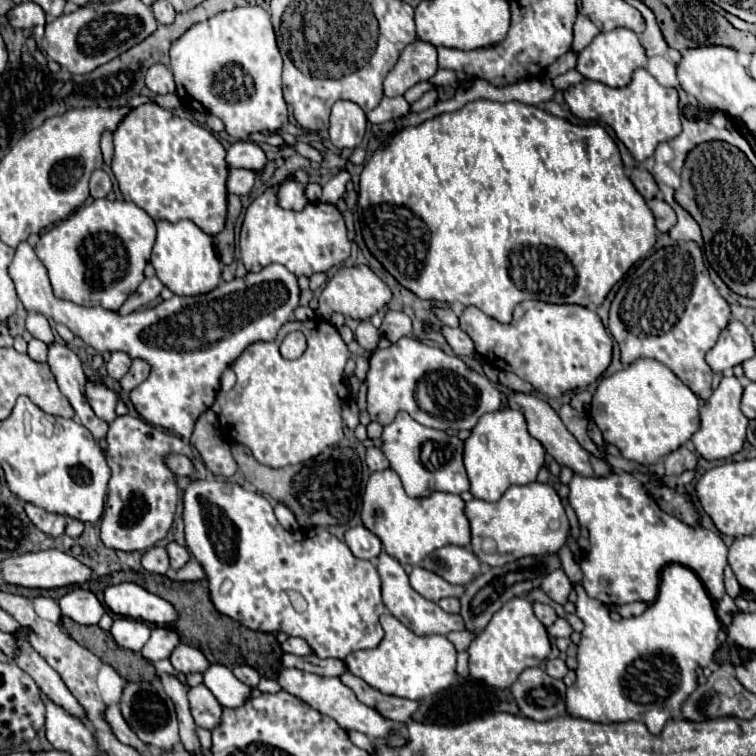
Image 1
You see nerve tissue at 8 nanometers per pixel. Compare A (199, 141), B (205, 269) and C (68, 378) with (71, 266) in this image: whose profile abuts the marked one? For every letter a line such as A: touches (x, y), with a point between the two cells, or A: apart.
A: touches (140, 207)
B: touches (154, 241)
C: apart

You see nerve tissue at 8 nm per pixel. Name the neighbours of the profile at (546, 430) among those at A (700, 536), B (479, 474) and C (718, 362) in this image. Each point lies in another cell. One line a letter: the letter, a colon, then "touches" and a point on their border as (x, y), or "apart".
A: touches (593, 475)
B: touches (528, 430)
C: apart

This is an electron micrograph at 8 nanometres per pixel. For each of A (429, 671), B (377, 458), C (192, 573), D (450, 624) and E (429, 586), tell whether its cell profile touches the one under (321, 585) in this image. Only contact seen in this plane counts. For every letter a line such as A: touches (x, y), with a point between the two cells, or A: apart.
A: touches (373, 647)
B: apart
C: touches (200, 565)
D: touches (380, 587)
E: apart

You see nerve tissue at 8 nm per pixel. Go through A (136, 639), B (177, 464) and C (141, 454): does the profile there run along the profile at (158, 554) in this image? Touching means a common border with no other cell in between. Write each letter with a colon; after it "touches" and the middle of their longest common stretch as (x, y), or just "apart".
A: apart
B: apart
C: touches (151, 547)

